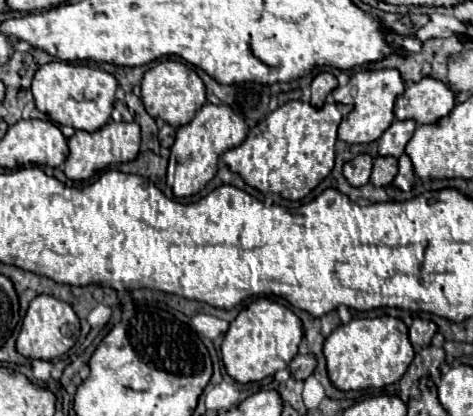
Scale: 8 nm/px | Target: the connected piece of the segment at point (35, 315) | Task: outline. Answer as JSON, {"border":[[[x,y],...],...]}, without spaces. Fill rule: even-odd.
{"border":[[[38,295],[34,301],[30,301],[28,311],[22,319],[22,329],[16,339],[16,349],[20,355],[30,359],[54,359],[64,355],[78,339],[80,335],[80,321],[72,307],[66,301],[60,301],[52,295]]]}

